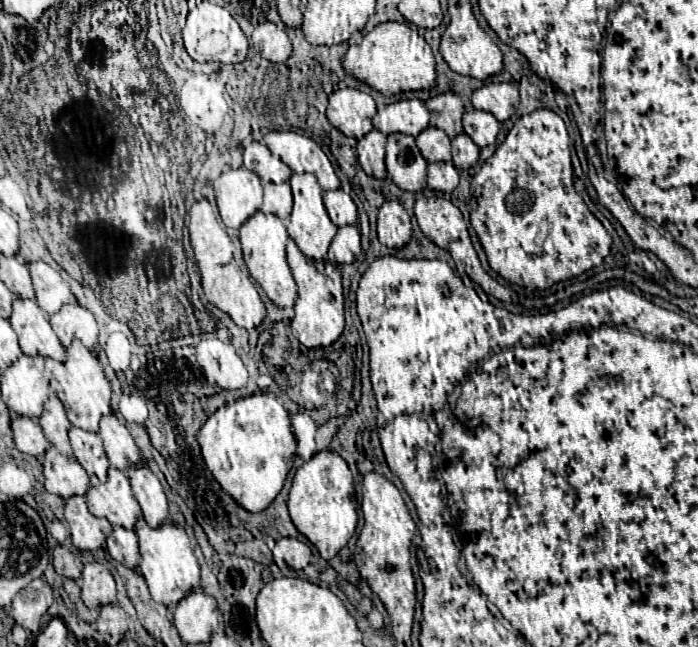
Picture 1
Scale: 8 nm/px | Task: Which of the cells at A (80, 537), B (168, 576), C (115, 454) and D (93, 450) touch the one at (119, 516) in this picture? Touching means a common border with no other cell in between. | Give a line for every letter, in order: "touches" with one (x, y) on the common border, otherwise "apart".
A: touches (96, 515)
B: touches (137, 521)
C: touches (116, 468)
D: touches (99, 479)

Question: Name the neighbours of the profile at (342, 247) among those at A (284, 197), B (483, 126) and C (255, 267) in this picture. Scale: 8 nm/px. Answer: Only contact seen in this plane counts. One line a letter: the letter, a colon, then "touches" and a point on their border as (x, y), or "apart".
A: apart
B: apart
C: apart

